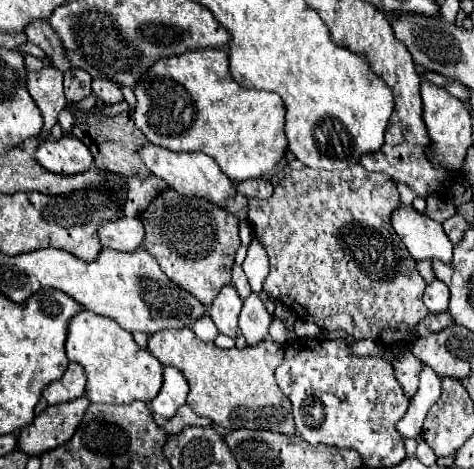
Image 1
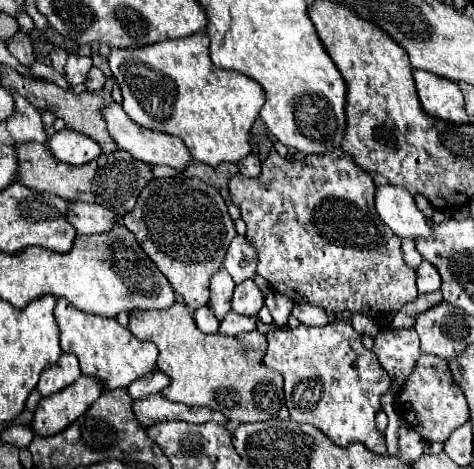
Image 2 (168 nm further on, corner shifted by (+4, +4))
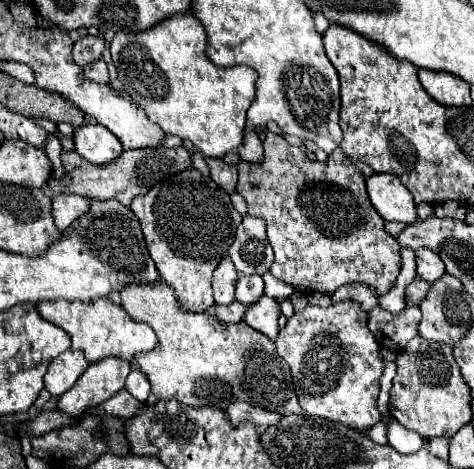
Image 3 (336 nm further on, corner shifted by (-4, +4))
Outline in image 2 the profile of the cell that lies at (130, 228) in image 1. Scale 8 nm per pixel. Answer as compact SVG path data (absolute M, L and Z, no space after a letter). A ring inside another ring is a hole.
M72 202L68 220L74 224L78 234L82 234L82 236L110 232L114 226L124 224L122 216L116 214L114 210L104 208L100 204L84 204L84 202Z

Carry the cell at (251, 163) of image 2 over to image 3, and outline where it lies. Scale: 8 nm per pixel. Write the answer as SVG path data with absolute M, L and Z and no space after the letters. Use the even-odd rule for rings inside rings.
M244 130L244 142L238 148L238 154L242 160L248 160L248 162L260 162L262 160L262 156L264 156L262 142L254 130Z

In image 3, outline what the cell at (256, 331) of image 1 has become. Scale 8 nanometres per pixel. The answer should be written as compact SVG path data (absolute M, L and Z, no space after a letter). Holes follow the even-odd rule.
M240 276L236 282L236 300L242 304L254 304L264 294L264 280L262 276Z

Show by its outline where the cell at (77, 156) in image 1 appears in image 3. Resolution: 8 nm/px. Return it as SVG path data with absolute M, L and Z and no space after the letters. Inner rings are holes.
M86 124L76 128L74 142L76 152L92 164L108 164L124 152L122 142L102 124Z

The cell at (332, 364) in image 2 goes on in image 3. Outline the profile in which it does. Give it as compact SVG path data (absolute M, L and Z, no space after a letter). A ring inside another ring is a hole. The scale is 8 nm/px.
M344 300L328 308L308 304L304 310L294 312L294 316L278 334L276 350L292 370L292 380L300 406L308 416L342 422L362 432L370 428L370 424L380 422L380 412L376 408L376 400L380 394L380 376L382 376L382 358L378 354L380 346L374 334L368 330L366 312L360 308L358 302Z

